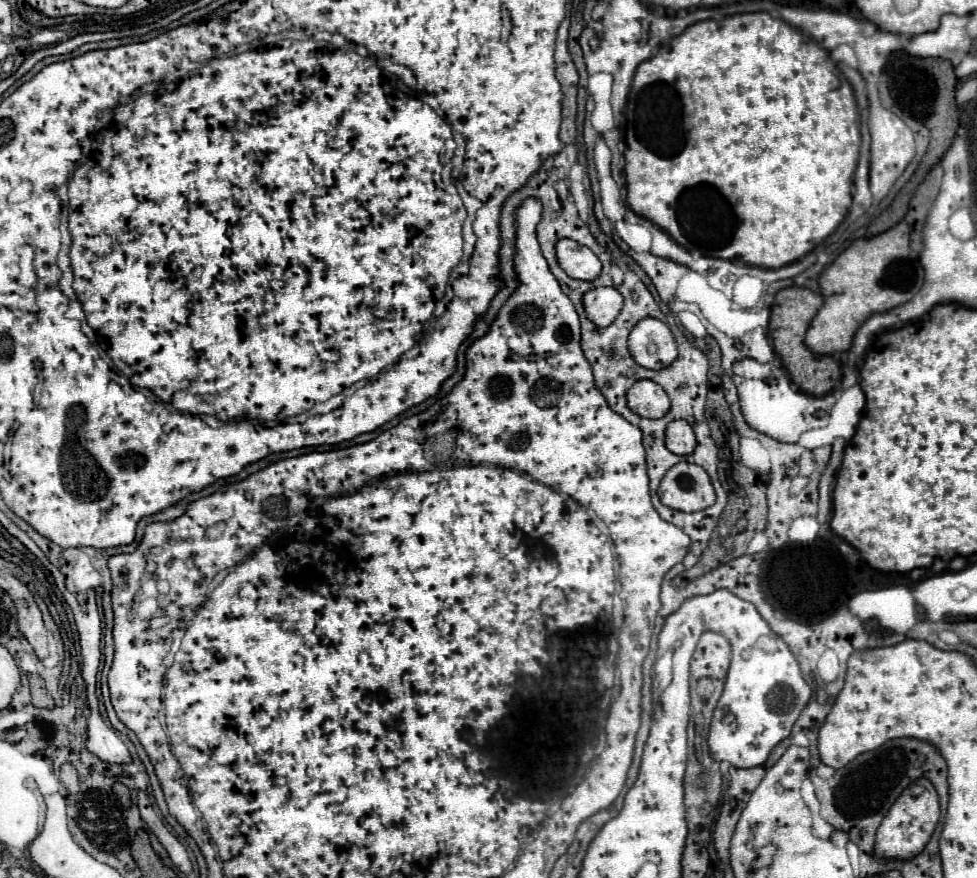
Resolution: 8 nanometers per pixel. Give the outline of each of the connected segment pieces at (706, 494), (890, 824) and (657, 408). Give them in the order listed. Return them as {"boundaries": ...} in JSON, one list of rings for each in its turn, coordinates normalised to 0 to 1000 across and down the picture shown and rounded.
{"boundaries":[[[[697,525],[679,543],[675,552],[675,568],[691,582],[711,584],[732,573],[732,559],[720,532]]],[[[947,885],[939,887],[930,896],[924,899],[924,903],[918,908],[910,926],[906,928],[904,937],[898,946],[898,960],[896,960],[896,974],[902,976],[916,976],[916,978],[932,978],[939,972],[945,969],[949,958],[953,956],[957,942],[961,935],[961,908],[955,896],[955,892]]],[[[652,434],[642,445],[642,459],[648,470],[662,477],[677,477],[687,466],[683,448],[668,434]]]]}

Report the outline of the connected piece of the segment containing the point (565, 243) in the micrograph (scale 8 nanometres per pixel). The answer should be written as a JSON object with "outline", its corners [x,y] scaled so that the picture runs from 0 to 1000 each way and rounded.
{"outline":[[[574,272],[570,277],[570,297],[576,309],[593,320],[609,320],[615,311],[615,297],[603,284],[584,272]]]}

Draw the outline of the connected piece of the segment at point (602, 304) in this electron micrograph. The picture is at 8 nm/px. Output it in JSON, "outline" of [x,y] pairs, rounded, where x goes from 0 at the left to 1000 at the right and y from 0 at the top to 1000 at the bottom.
{"outline":[[[609,327],[597,336],[597,347],[601,361],[611,372],[621,372],[634,361],[634,354],[638,352],[638,336],[634,336],[629,327]]]}

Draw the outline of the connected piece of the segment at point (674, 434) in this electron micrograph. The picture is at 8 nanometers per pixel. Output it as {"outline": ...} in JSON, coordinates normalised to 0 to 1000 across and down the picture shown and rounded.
{"outline":[[[689,479],[683,484],[681,505],[687,516],[701,521],[711,514],[713,500],[711,500],[711,493],[703,479]]]}

